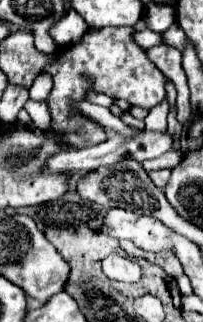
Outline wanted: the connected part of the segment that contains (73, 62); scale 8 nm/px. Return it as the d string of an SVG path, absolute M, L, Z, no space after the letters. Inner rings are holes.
M125 26L87 30L77 44L61 48L63 50L61 54L57 52L55 64L45 66L45 70L53 74L53 90L47 98L47 104L51 108L51 126L67 134L63 138L69 140L73 148L81 149L88 147L89 144L97 144L105 140L105 130L99 124L87 120L85 116L69 108L69 102L83 100L89 88L103 92L111 98L124 98L131 106L147 110L167 100L165 86L169 78L163 76L163 72L149 60L147 50L137 46L137 42L133 40L133 34L135 30Z

